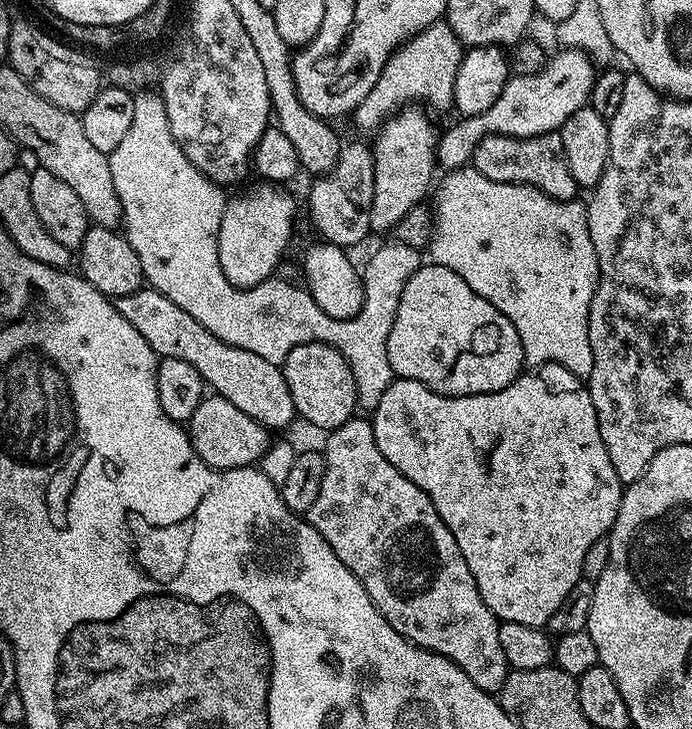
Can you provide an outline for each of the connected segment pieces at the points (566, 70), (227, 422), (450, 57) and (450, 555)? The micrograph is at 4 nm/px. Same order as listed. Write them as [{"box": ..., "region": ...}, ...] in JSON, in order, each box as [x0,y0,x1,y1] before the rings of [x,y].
[{"box":[436,49,597,170],"region":[[[572,49],[560,50],[557,56],[549,55],[540,70],[536,73],[525,76],[513,75],[506,82],[502,94],[498,94],[498,102],[486,110],[486,114],[469,116],[457,119],[457,124],[452,124],[448,129],[439,133],[436,141],[436,162],[441,169],[451,170],[463,168],[471,161],[472,152],[478,146],[478,142],[484,136],[513,136],[514,138],[530,138],[531,136],[541,136],[547,132],[559,132],[560,127],[574,114],[574,110],[585,107],[588,104],[588,95],[592,89],[592,84],[596,80],[597,69],[587,55]]]},{"box":[186,394,274,468],"region":[[[215,394],[205,395],[203,402],[186,421],[188,437],[192,439],[194,450],[202,462],[211,468],[247,468],[256,466],[264,459],[274,440],[269,429],[263,428],[250,414],[242,414],[234,402]]]},{"box":[354,22,465,133],"region":[[[446,22],[434,23],[422,29],[417,36],[410,37],[388,59],[382,74],[378,74],[378,82],[374,82],[374,90],[370,90],[370,94],[366,94],[363,102],[356,107],[354,119],[357,126],[371,133],[379,129],[393,112],[415,104],[433,113],[449,111],[454,98],[454,78],[458,78],[458,66],[465,51],[465,45],[460,43]]]},{"box":[306,418,510,693],"region":[[[353,418],[331,429],[325,436],[328,437],[322,451],[326,474],[322,474],[318,502],[314,502],[306,513],[308,523],[330,542],[330,550],[334,550],[334,554],[338,554],[344,565],[359,578],[382,618],[386,618],[398,634],[418,648],[428,648],[450,658],[450,662],[457,664],[466,678],[483,692],[499,693],[510,671],[506,654],[502,654],[498,642],[501,621],[488,609],[486,602],[482,602],[474,574],[470,574],[470,566],[466,566],[466,558],[462,558],[454,534],[450,534],[446,522],[442,522],[438,510],[434,510],[434,502],[430,502],[428,495],[414,486],[406,474],[398,474],[398,470],[382,458],[382,450],[378,450],[378,442],[374,442],[371,419]]]}]

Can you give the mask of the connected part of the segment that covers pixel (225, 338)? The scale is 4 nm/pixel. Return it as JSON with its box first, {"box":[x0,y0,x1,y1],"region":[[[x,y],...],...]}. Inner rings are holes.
{"box":[108,91,422,410],"region":[[[159,91],[135,93],[134,122],[130,122],[130,130],[122,138],[122,143],[108,153],[108,161],[110,174],[114,174],[114,190],[118,190],[118,198],[124,211],[123,235],[127,236],[130,246],[134,246],[134,254],[138,254],[138,262],[142,262],[145,281],[151,287],[166,294],[170,302],[182,306],[182,310],[186,310],[190,318],[198,318],[198,322],[202,322],[202,326],[206,326],[206,330],[210,330],[210,334],[214,334],[222,342],[230,342],[242,350],[262,354],[266,362],[283,365],[286,354],[290,354],[294,346],[309,344],[315,340],[334,346],[347,358],[354,374],[359,407],[371,410],[378,406],[378,398],[386,394],[394,379],[390,358],[386,354],[386,342],[394,326],[394,314],[398,314],[402,290],[406,290],[406,282],[419,270],[422,263],[421,249],[397,242],[374,249],[362,272],[360,312],[345,320],[330,318],[330,314],[326,314],[326,310],[322,310],[322,306],[314,302],[307,287],[300,285],[299,288],[288,280],[269,278],[253,288],[236,288],[226,278],[226,274],[222,274],[222,266],[218,262],[216,231],[224,209],[225,189],[206,178],[206,174],[202,174],[202,170],[198,170],[198,166],[194,166],[194,162],[190,162],[186,154],[182,154],[178,142],[174,142],[174,134],[170,134],[166,106]]]}

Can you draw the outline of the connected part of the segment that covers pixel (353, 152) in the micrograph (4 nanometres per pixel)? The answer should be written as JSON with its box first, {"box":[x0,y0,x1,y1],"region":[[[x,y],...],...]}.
{"box":[308,143,374,250],"region":[[[345,143],[331,171],[315,177],[311,182],[308,212],[312,215],[313,226],[320,231],[321,241],[352,250],[355,244],[362,243],[370,236],[370,210],[374,202],[374,158],[367,143]]]}

